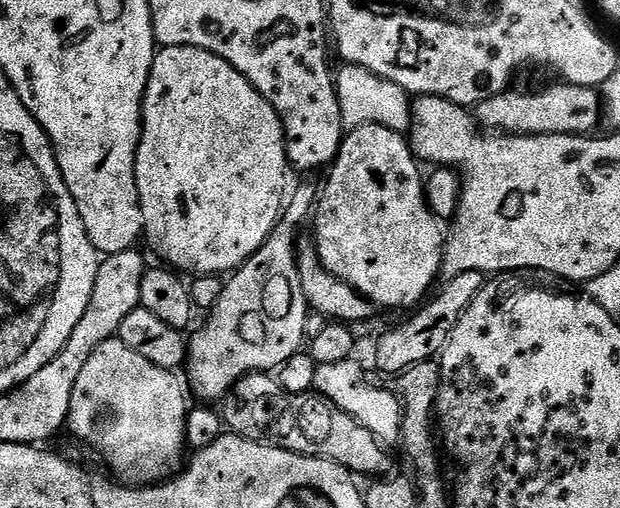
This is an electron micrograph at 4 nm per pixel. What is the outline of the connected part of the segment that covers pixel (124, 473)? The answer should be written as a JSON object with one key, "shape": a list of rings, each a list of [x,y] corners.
{"shape":[[[119,338],[103,341],[103,345],[99,345],[99,349],[91,353],[87,365],[83,365],[79,381],[75,381],[67,420],[68,430],[73,430],[73,435],[79,442],[94,447],[109,462],[109,467],[118,475],[118,480],[129,485],[156,485],[168,480],[178,474],[186,458],[185,427],[189,423],[191,410],[190,404],[185,404],[186,388],[177,384],[177,377],[174,372],[159,369],[159,365],[151,365],[151,361],[127,349],[127,345],[123,345]]]}

